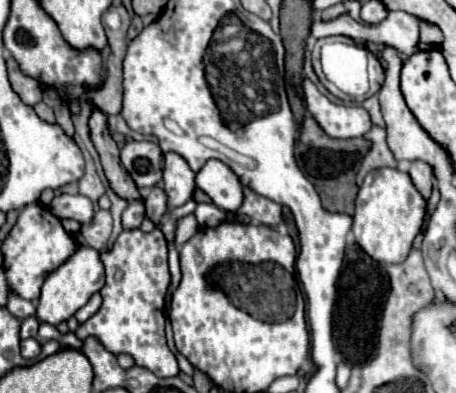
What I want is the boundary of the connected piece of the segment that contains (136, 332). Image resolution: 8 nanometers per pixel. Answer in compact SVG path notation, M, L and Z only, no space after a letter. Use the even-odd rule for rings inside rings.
M159 228L149 233L141 229L122 231L112 251L100 253L105 268L105 284L100 289L104 299L102 307L76 329L78 339L94 335L110 353L128 353L140 367L150 369L158 377L174 377L180 373L176 357L168 349L164 337L164 305L170 285L166 249L166 238ZM116 271L122 271L120 281L114 279Z

